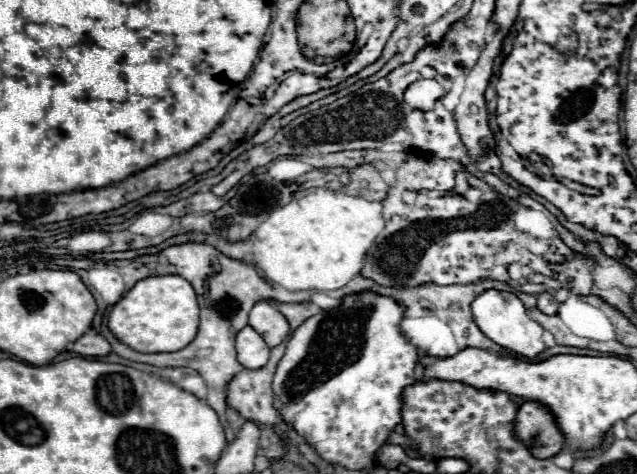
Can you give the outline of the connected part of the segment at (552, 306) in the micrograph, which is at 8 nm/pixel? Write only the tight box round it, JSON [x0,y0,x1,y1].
[538,292,558,314]

